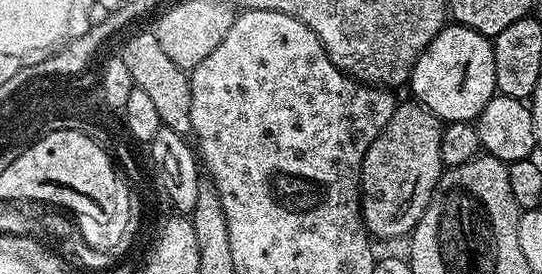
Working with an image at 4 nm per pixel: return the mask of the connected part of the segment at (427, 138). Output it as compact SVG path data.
M408 101L394 109L387 128L367 148L361 161L359 205L365 229L374 239L404 239L429 206L429 197L443 173L439 156L443 123L424 106Z

